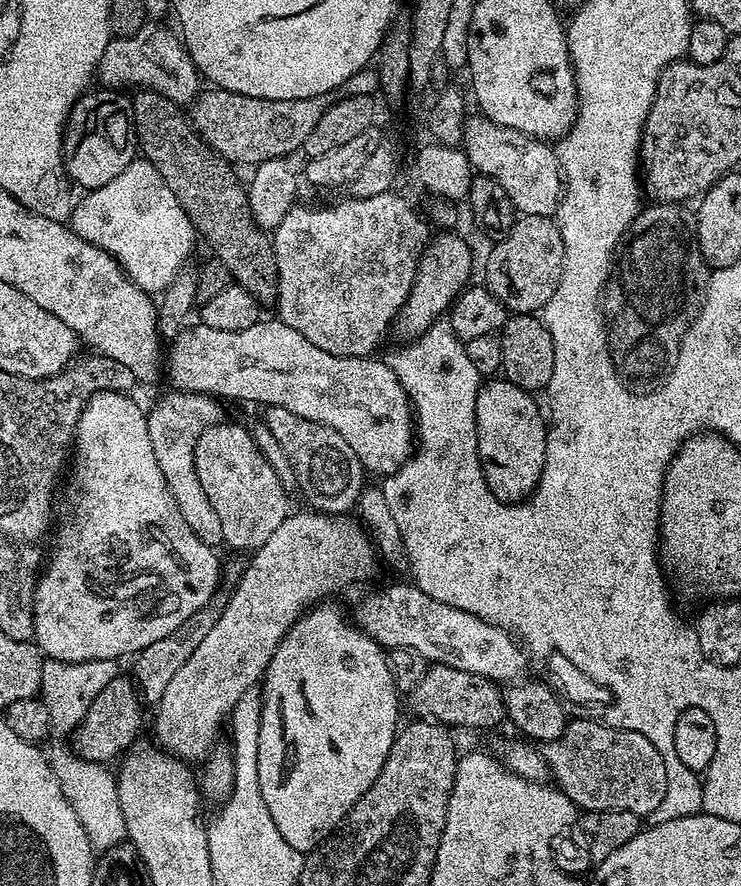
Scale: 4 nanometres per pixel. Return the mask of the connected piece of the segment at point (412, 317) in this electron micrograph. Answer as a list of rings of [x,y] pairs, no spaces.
[[[444,230],[441,236],[433,235],[428,241],[428,246],[424,250],[424,256],[420,260],[420,265],[416,271],[416,281],[412,287],[411,294],[406,298],[402,310],[396,315],[394,321],[394,332],[401,336],[401,341],[411,342],[424,333],[432,324],[441,319],[443,312],[447,313],[452,304],[461,295],[464,283],[472,276],[472,252],[468,249],[468,244],[460,236],[455,236],[452,230]]]

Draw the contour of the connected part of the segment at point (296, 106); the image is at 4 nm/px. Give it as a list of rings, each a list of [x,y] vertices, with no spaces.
[[[372,66],[358,70],[358,74],[350,74],[350,78],[346,78],[346,82],[342,82],[342,86],[338,86],[330,95],[301,100],[250,98],[246,94],[234,94],[230,90],[212,86],[201,91],[192,101],[190,123],[192,129],[206,142],[206,146],[210,146],[213,152],[217,152],[229,164],[255,166],[291,157],[291,152],[299,153],[306,138],[310,138],[314,126],[318,126],[318,118],[326,114],[334,101],[359,96],[372,98],[379,92],[380,73]]]

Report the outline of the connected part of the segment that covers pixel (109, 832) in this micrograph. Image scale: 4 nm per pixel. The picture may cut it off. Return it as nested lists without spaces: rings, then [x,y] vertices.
[[[71,751],[68,752],[51,757],[52,773],[62,786],[66,802],[74,806],[74,814],[78,814],[78,822],[82,822],[86,838],[90,838],[93,849],[96,850],[111,850],[115,844],[125,843],[126,822],[122,818],[122,806],[118,806],[118,790],[113,769],[110,770],[108,768],[111,767],[94,760],[83,760]]]

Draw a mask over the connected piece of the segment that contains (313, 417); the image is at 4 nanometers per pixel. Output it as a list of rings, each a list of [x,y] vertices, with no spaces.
[[[262,318],[254,326],[246,326],[246,330],[214,330],[200,322],[197,323],[197,328],[190,329],[189,327],[181,332],[176,340],[171,341],[169,348],[172,349],[168,352],[168,380],[173,384],[171,387],[175,391],[201,392],[203,396],[223,398],[225,401],[227,401],[226,399],[253,400],[256,404],[264,404],[263,406],[268,408],[290,410],[302,418],[310,418],[310,422],[330,426],[330,430],[338,430],[338,434],[342,434],[342,438],[346,438],[346,442],[350,442],[350,450],[354,450],[354,454],[358,454],[358,462],[363,466],[365,473],[377,472],[377,477],[380,478],[391,476],[393,472],[397,472],[407,462],[414,451],[414,413],[406,390],[394,374],[391,363],[384,361],[383,364],[382,361],[376,360],[377,358],[372,356],[332,356],[326,350],[314,346],[314,342],[306,342],[306,338],[302,338],[302,334],[298,334],[298,330],[286,326],[286,322],[282,322],[278,318],[272,318],[272,320]]]

